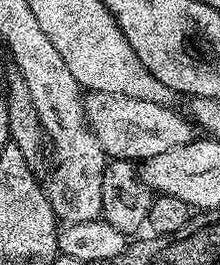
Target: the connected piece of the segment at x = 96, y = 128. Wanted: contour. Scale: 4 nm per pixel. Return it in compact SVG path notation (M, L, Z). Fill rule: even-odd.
M91 92L86 95L87 127L97 136L108 159L126 158L128 162L142 163L169 148L181 148L192 141L192 123L171 106L162 106L153 100L137 100L133 96L121 96L109 92Z

